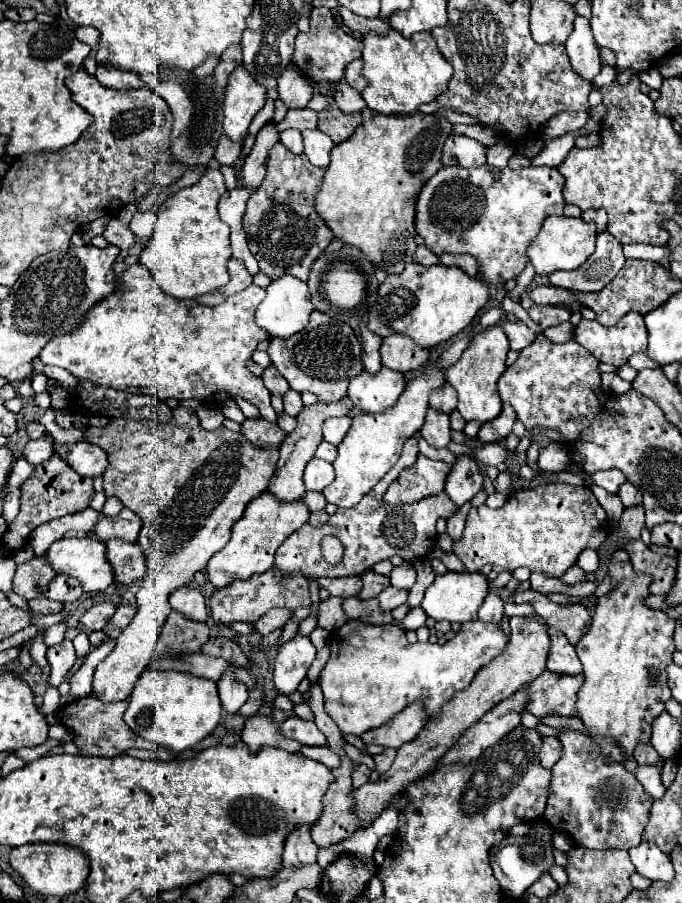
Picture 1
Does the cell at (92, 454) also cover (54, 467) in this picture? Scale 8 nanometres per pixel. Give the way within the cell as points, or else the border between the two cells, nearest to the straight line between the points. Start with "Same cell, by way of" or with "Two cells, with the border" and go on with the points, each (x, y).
Two cells, with the border (54, 455), (61, 457), (64, 461), (66, 461), (66, 463), (69, 463), (71, 465), (71, 468), (74, 471), (76, 471), (78, 475), (93, 478)

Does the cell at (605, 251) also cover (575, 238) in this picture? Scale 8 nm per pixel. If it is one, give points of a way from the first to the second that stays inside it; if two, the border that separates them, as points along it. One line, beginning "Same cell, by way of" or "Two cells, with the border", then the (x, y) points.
Two cells, with the border (548, 276), (550, 273), (558, 272), (559, 270), (573, 271), (578, 269), (580, 265), (583, 265), (595, 251), (599, 232)

